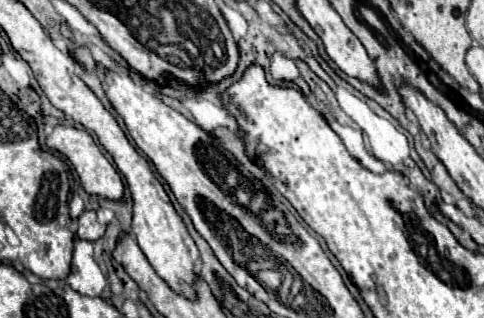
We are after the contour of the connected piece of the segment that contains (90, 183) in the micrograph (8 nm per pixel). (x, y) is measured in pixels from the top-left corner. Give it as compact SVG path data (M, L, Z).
M56 126L48 138L46 138L46 144L48 148L52 150L58 150L60 154L64 154L74 170L78 172L80 176L80 182L82 182L82 188L92 194L92 196L102 196L102 198L108 198L108 200L116 200L116 202L124 202L124 184L122 184L122 178L120 174L116 172L116 168L104 158L104 154L100 152L100 148L96 146L96 142L92 140L92 136L86 132L86 130L78 130L74 126Z

